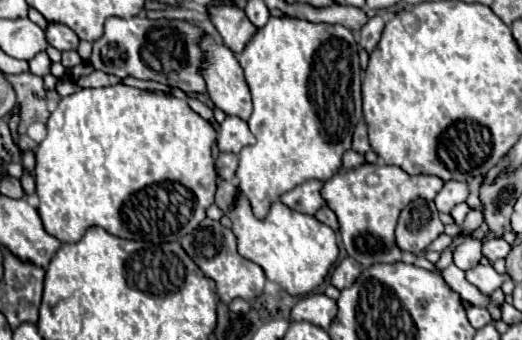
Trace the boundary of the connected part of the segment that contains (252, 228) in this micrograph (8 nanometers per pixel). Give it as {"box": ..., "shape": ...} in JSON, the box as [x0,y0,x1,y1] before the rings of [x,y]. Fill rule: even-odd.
{"box":[228,195,338,295],"shape":[[[238,195],[234,207],[228,211],[232,221],[232,231],[238,239],[238,251],[242,257],[260,265],[268,281],[278,283],[290,295],[306,295],[320,287],[338,259],[338,239],[336,233],[322,225],[314,215],[304,215],[288,209],[280,201],[270,205],[264,219],[254,217],[252,205],[244,195]]]}

